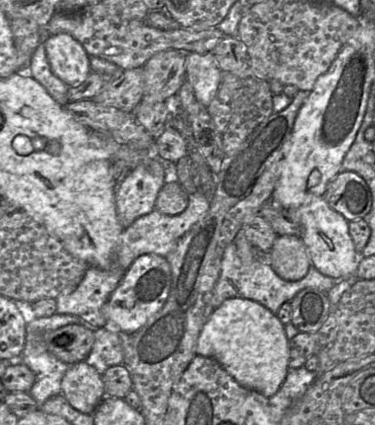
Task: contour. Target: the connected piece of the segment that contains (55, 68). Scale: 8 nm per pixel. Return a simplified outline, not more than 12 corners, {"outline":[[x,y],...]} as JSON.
{"outline":[[69,34],[45,42],[50,68],[70,88],[90,75],[90,56]]}

